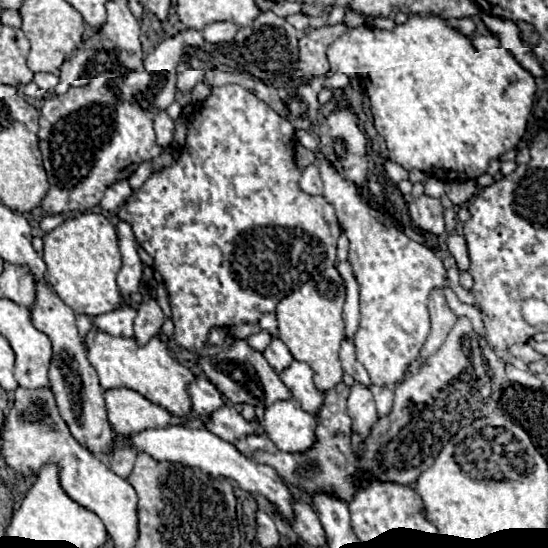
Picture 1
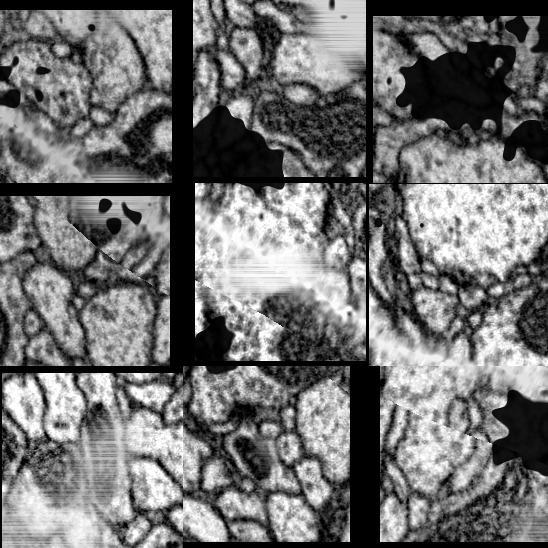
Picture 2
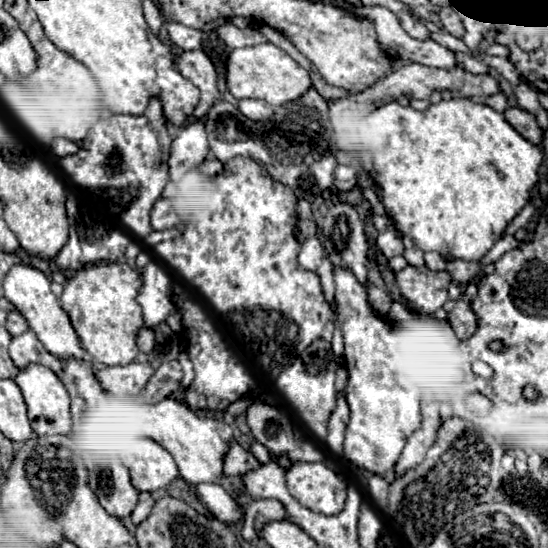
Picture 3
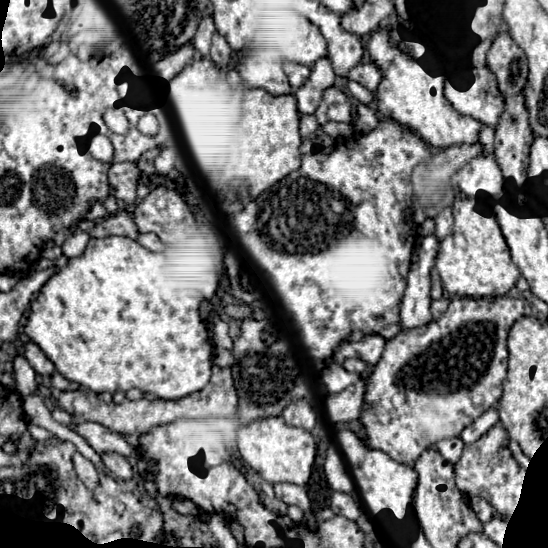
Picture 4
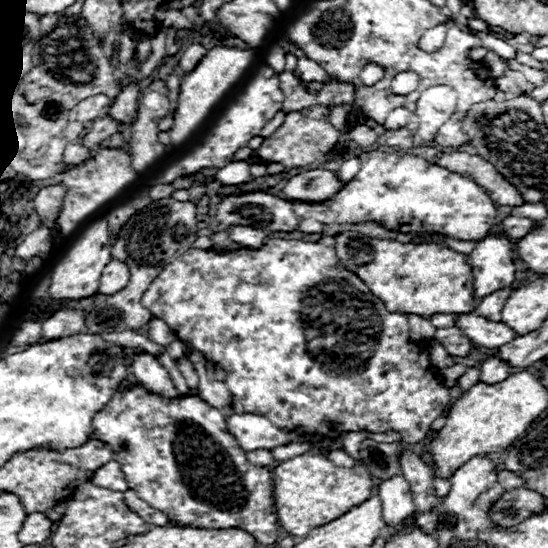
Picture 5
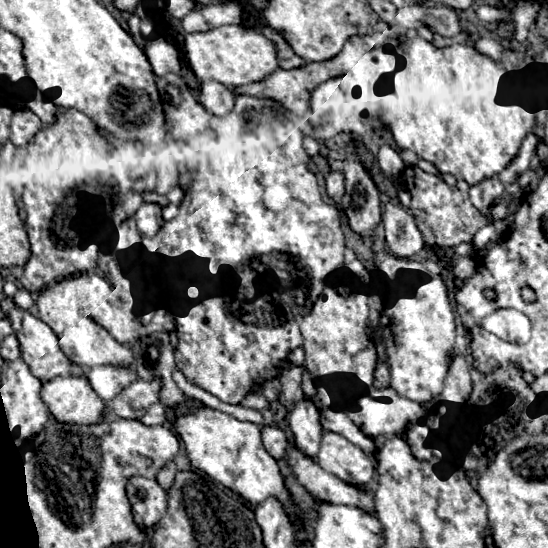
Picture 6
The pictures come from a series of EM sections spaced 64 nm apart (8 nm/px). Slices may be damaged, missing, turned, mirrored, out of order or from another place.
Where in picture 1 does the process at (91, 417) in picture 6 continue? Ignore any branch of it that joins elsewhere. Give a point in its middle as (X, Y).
(34, 351)

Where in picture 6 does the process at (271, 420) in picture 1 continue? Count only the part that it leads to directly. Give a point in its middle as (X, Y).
(338, 455)

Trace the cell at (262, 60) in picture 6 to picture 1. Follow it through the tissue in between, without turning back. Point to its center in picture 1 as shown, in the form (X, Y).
(206, 0)

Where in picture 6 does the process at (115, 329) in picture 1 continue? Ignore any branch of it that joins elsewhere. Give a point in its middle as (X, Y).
(108, 381)

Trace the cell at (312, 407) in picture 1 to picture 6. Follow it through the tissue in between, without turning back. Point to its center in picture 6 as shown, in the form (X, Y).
(382, 412)

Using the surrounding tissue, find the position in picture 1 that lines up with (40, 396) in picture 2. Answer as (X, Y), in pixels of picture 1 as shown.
(4, 346)

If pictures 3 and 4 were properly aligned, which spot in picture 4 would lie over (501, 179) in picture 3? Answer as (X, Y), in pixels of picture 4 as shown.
(68, 308)

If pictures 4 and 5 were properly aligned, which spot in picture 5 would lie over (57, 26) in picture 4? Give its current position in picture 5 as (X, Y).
(498, 23)

